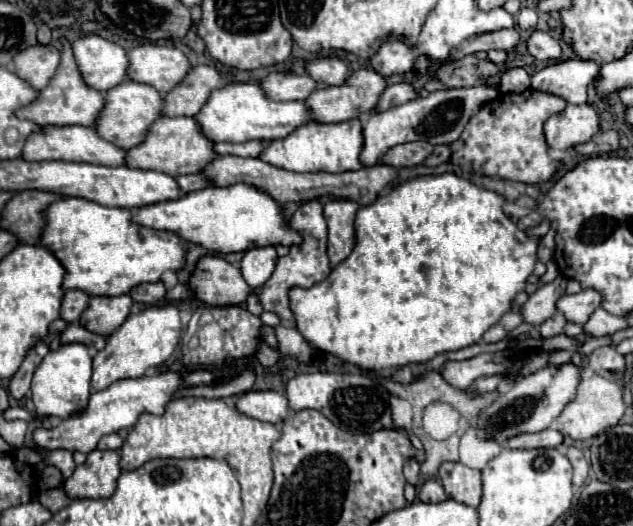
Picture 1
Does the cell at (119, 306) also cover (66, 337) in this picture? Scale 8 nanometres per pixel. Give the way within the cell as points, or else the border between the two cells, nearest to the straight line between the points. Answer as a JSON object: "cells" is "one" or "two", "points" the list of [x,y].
{"cells":"two","points":[[79,322],[88,331],[107,338]]}

